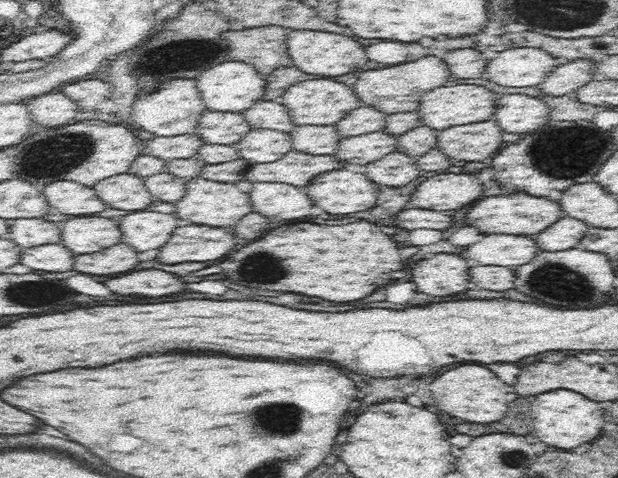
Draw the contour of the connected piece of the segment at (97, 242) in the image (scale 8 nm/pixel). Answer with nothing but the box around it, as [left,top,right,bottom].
[60,215,122,254]

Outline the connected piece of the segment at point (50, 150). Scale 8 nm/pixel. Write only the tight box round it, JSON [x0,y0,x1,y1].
[14,120,142,187]

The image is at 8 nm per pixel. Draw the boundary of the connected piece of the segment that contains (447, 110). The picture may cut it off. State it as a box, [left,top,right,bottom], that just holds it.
[417,84,498,131]

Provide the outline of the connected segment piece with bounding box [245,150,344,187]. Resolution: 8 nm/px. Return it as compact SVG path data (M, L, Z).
M288 151L276 162L258 163L245 172L248 182L282 182L292 186L306 187L314 177L344 167L335 155L308 154Z

